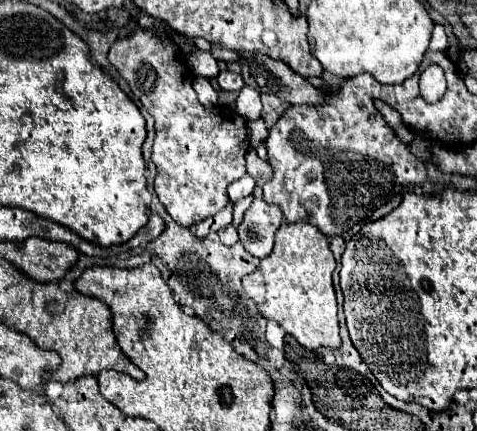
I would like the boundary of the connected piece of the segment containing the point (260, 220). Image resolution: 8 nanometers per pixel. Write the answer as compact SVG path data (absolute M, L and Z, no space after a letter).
M255 199L253 205L245 211L245 217L239 225L241 245L257 259L263 259L273 249L273 235L283 221L277 205L271 205L263 199Z

